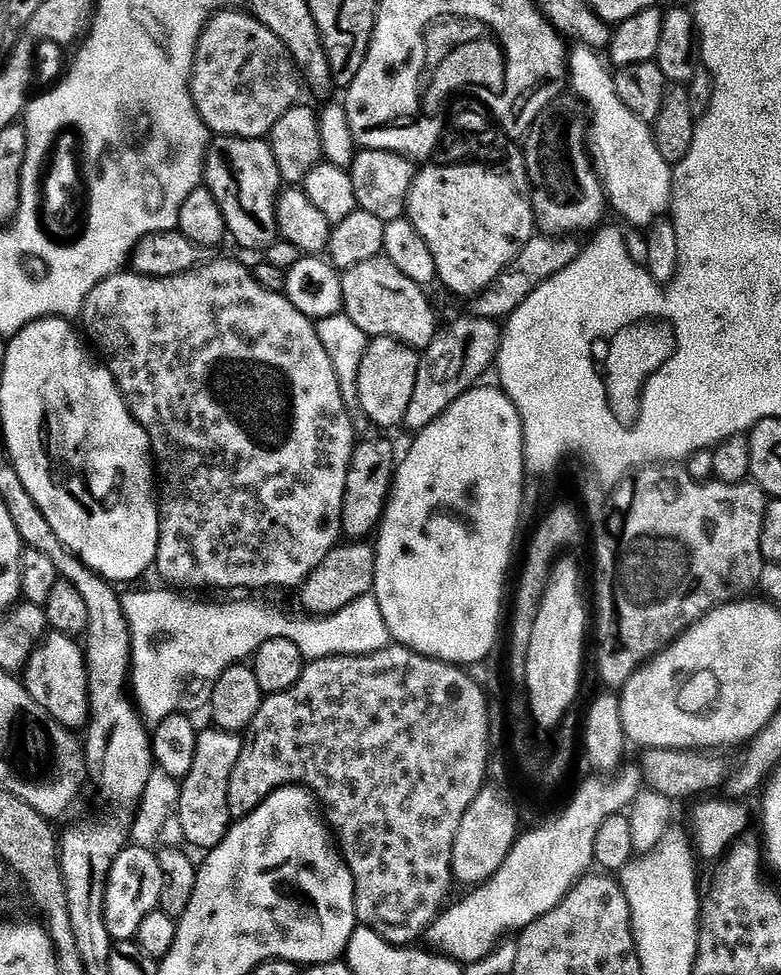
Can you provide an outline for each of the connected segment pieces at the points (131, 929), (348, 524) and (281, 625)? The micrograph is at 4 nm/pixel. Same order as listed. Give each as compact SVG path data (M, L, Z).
M129 846L122 849L118 858L114 858L114 866L110 866L110 874L106 882L104 899L106 930L113 941L136 939L138 926L142 926L146 914L159 909L163 881L162 866L158 866L156 852L151 848Z
M361 439L353 448L342 498L342 533L349 541L367 541L379 529L384 508L388 505L388 495L392 492L397 463L398 452L396 456L396 448L388 440Z
M160 586L149 592L124 592L124 613L132 635L132 670L144 681L141 682L138 707L149 721L159 722L177 714L196 714L200 707L207 705L212 699L212 691L218 678L227 668L247 661L267 640L286 638L298 646L305 661L321 660L331 656L365 656L389 647L388 627L382 618L382 610L378 606L375 595L369 594L350 602L342 610L329 616L305 618L296 616L291 620L284 612L276 608L263 608L252 600L232 600L229 604L199 604L191 600L191 595L181 594Z

